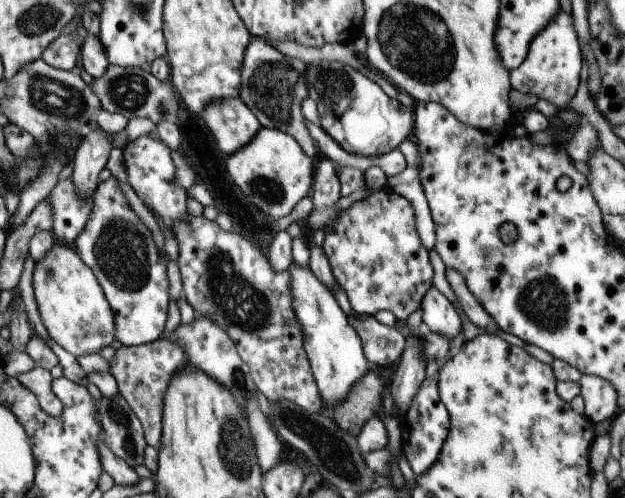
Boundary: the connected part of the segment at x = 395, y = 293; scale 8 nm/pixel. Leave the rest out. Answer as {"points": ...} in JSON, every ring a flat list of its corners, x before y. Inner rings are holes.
{"points":[[386,187,373,190,346,210,340,210,333,226,325,228,324,235,320,248,329,262,335,282,345,292,354,313,373,317,379,310,386,310,396,320,407,321,411,312,419,308,423,294,432,286,432,268,428,260,429,249,419,241,413,208,405,198]]}

